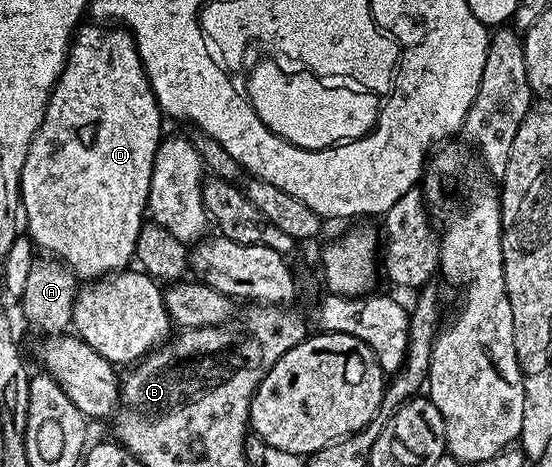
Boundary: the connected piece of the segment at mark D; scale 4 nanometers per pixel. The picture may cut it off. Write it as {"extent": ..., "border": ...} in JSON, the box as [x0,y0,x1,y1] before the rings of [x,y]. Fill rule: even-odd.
{"extent":[20,24,162,280],"border":[[[116,24],[91,25],[81,25],[73,37],[72,45],[68,47],[68,58],[64,62],[64,70],[60,73],[56,87],[53,88],[50,100],[46,104],[46,116],[30,144],[30,152],[26,152],[26,164],[22,168],[22,184],[20,185],[20,199],[24,205],[22,222],[26,227],[27,237],[32,239],[33,247],[37,251],[45,250],[48,253],[45,255],[63,262],[80,280],[95,280],[105,275],[115,274],[123,271],[133,261],[138,234],[141,226],[146,222],[150,180],[154,172],[154,156],[162,141],[162,133],[160,134],[162,111],[148,83],[131,30]]]}

